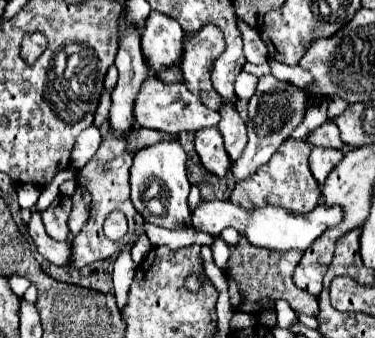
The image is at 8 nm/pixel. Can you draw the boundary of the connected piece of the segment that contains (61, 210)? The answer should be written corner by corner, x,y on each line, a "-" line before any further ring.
58,195
46,211
42,211
42,223
46,227
46,233
56,241
68,241
68,215
70,215
70,197

